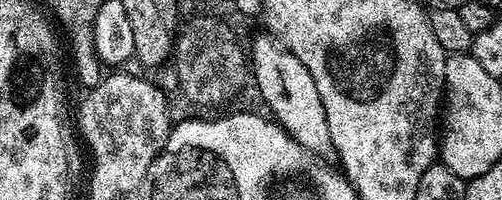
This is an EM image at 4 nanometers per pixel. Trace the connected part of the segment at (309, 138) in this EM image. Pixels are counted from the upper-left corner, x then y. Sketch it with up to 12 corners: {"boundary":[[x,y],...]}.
{"boundary":[[273,37],[249,46],[269,116],[319,159],[335,156],[308,67]]}

